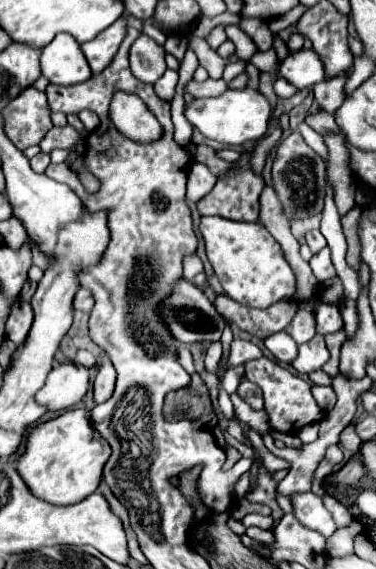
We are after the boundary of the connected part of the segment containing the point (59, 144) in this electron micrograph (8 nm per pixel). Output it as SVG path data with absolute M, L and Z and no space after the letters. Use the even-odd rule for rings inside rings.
M65 124L65 126L53 126L47 134L45 134L45 138L41 140L41 150L43 152L51 152L51 150L55 150L55 148L71 148L71 146L75 146L77 142L81 140L81 136L75 132L75 128L73 126L69 126L69 124Z

